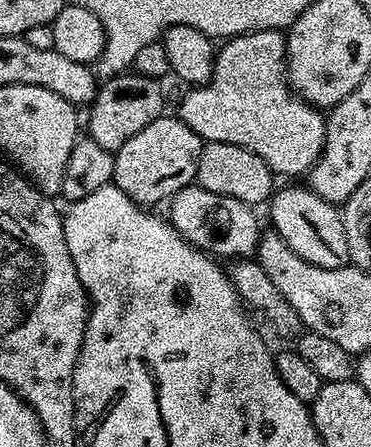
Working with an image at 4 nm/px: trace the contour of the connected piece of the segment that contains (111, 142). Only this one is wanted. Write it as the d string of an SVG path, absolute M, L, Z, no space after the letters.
M125 71L109 77L99 86L95 101L92 102L86 121L86 133L106 151L115 154L142 127L150 127L154 119L165 116L164 93L160 90L161 82L152 77L143 77L137 71Z

